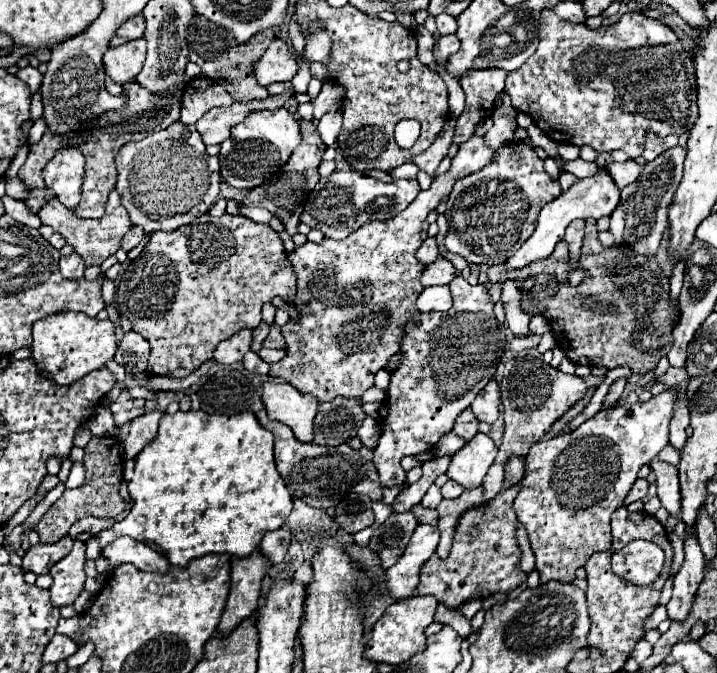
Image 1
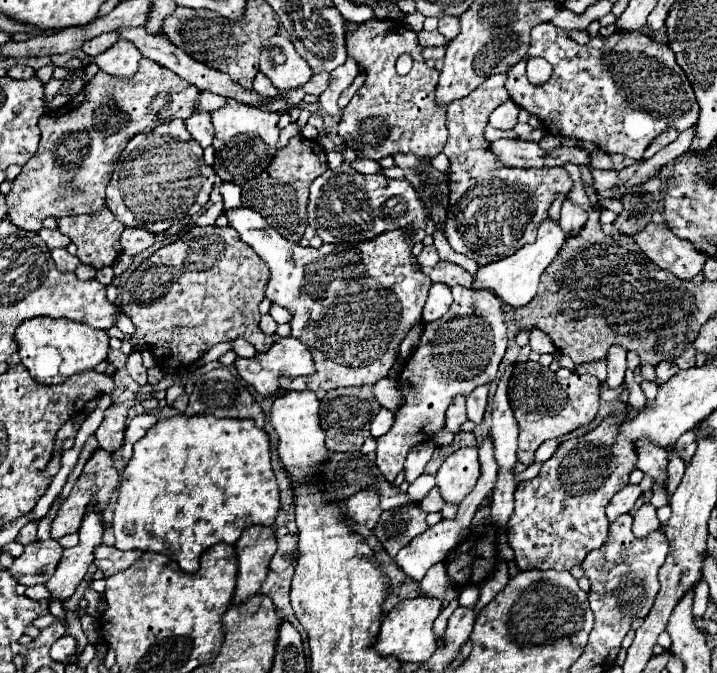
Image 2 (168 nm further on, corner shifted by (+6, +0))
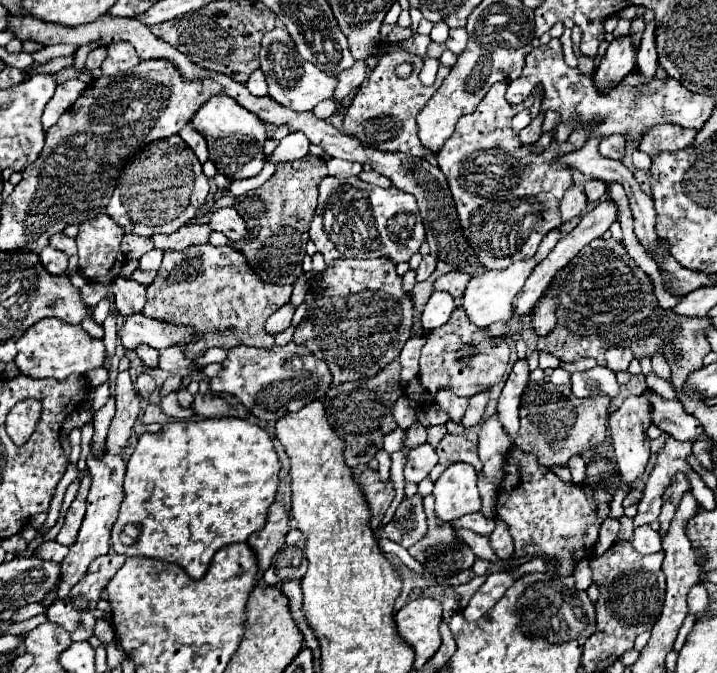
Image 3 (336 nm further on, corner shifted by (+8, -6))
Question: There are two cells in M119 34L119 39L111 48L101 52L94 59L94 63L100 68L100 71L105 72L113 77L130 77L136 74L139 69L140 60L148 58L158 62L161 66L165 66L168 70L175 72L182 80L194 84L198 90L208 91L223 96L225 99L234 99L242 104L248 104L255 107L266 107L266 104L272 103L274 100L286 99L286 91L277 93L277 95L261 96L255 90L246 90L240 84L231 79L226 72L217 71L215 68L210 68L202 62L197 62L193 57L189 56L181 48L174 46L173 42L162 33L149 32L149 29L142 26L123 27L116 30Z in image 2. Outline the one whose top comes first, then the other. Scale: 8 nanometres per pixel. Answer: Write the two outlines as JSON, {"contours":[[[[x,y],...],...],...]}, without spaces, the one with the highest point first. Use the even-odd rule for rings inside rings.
{"contours":[[[[142,26],[136,27],[123,27],[116,30],[120,38],[124,40],[130,40],[135,47],[141,51],[141,55],[149,60],[154,60],[158,62],[161,66],[165,66],[168,70],[175,72],[177,76],[180,76],[182,80],[189,82],[189,84],[194,84],[198,90],[208,91],[217,94],[218,96],[223,96],[225,99],[234,99],[242,104],[248,104],[249,106],[255,107],[266,107],[266,104],[272,103],[274,100],[286,99],[286,91],[282,93],[277,93],[277,95],[261,96],[255,92],[255,90],[246,90],[242,88],[240,84],[231,79],[226,72],[217,71],[215,68],[210,68],[202,62],[197,62],[193,57],[189,56],[186,52],[181,50],[181,48],[174,46],[173,42],[162,33],[149,32],[149,29]]],[[[119,38],[111,48],[101,52],[94,59],[94,63],[113,77],[130,77],[139,69],[140,60],[144,57],[130,40]]]]}

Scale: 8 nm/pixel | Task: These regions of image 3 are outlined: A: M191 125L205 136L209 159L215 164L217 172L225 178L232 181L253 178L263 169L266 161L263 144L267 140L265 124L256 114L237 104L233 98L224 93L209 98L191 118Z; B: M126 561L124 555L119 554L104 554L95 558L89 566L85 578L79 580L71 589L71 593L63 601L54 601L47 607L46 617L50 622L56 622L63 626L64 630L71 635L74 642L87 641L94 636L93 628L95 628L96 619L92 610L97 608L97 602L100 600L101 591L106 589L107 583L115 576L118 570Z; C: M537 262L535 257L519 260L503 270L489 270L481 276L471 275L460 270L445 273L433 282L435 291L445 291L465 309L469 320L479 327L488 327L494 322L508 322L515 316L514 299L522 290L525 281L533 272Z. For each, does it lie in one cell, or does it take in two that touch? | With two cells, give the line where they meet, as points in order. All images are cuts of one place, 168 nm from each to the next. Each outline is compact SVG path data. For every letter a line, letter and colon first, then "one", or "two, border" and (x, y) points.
A: one
B: one
C: two, border (472, 275), (464, 287), (458, 302)

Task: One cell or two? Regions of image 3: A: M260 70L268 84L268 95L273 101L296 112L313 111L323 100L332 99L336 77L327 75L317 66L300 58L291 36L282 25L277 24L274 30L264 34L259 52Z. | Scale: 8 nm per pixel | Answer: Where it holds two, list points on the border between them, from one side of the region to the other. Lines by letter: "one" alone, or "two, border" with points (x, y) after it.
A: one

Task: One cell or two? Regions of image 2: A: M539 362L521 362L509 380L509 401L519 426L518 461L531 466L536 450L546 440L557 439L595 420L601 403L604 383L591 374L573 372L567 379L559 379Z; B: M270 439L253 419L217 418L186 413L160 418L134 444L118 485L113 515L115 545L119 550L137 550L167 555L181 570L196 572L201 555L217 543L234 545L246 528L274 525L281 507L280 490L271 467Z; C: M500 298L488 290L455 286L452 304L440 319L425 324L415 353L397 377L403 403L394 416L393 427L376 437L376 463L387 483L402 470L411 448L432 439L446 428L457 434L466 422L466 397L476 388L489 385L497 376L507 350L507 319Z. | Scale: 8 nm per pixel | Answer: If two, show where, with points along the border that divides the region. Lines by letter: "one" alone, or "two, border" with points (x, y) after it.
A: one
B: one
C: two, border (466, 396), (458, 394), (448, 404), (445, 411), (445, 427)

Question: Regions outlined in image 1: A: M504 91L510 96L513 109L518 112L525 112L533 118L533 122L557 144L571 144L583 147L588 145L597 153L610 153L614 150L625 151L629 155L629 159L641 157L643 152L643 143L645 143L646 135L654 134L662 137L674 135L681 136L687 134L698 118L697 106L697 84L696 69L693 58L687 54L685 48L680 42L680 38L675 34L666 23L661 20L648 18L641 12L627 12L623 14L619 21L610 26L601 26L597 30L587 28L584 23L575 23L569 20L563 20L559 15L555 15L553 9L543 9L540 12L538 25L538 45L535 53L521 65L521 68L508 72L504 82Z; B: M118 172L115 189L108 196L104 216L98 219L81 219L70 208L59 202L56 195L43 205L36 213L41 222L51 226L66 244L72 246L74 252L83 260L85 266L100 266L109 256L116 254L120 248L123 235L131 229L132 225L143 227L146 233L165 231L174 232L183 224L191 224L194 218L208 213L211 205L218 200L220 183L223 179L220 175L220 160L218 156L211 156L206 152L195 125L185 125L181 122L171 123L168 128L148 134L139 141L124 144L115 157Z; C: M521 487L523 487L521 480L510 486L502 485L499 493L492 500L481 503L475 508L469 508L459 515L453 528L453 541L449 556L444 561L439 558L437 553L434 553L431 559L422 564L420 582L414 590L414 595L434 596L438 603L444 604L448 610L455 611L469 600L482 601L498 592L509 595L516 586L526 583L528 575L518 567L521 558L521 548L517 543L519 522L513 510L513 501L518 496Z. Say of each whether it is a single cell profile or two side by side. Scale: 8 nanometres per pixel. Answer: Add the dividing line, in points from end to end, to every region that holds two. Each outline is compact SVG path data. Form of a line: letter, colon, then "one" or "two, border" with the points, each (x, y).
A: one
B: two, border (116, 188), (122, 206), (126, 210), (132, 224)
C: one

